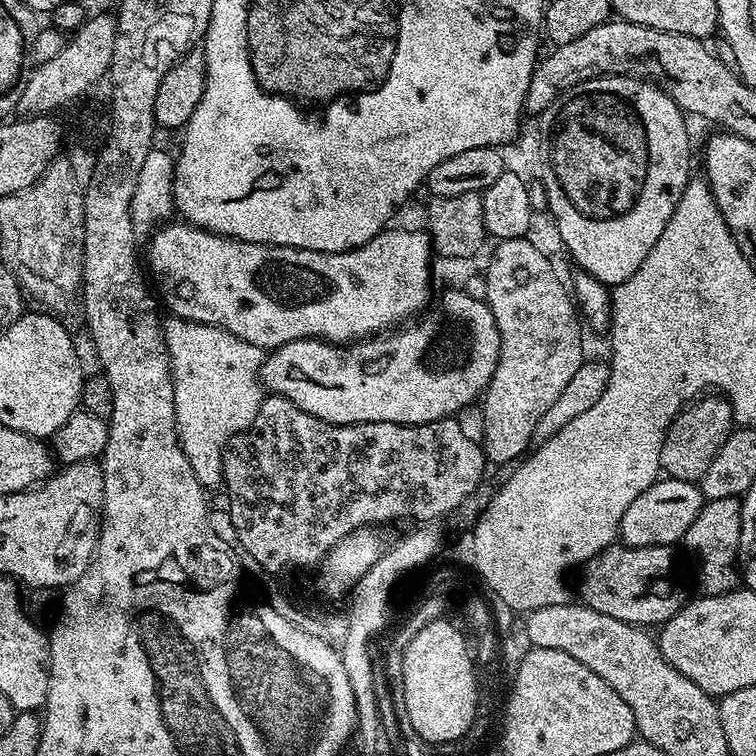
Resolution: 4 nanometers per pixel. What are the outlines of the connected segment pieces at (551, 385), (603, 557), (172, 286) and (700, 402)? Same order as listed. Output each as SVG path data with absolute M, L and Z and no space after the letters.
M531 239L502 240L495 245L492 261L488 264L487 302L498 322L500 334L500 357L498 366L484 391L484 455L496 464L508 464L519 461L533 447L534 426L546 414L546 409L562 394L570 378L578 371L578 366L586 359L584 340L580 337L582 320L578 315L577 305L569 289L556 277L552 269L553 261L545 256L543 247L537 246Z
M666 544L630 548L613 546L603 548L583 565L579 599L598 614L610 614L618 622L633 626L662 626L690 599L688 588L676 569L676 556Z
M173 222L165 223L163 226L156 229L152 233L150 239L147 241L148 244L148 260L146 256L146 264L152 267L151 279L154 281L155 291L158 293L160 291L159 299L162 301L164 299L164 304L169 308L171 315L173 317L187 320L193 324L215 324L218 328L224 328L230 334L234 334L238 338L242 338L246 342L250 342L254 346L263 348L265 350L271 350L274 348L282 347L286 342L294 342L295 340L326 340L329 344L335 344L337 346L348 346L353 342L359 342L361 340L367 340L373 336L379 336L381 334L387 333L389 330L395 329L397 326L403 325L405 322L411 321L413 317L417 314L423 313L425 309L429 307L430 301L433 299L432 296L432 260L434 261L434 249L432 247L432 241L427 233L427 231L420 230L420 232L407 232L404 228L395 228L395 226L389 227L387 230L378 233L374 239L370 242L366 242L362 246L357 248L351 248L348 252L319 252L318 250L302 250L301 248L278 248L275 246L269 246L267 244L255 244L254 242L246 242L245 240L235 240L229 236L219 236L213 232L205 232L203 228L196 228L192 224L187 222L179 222L180 224L172 224Z
M704 394L681 408L674 422L668 427L664 445L660 451L660 470L673 480L698 482L710 470L710 462L734 430L732 407L720 394Z

